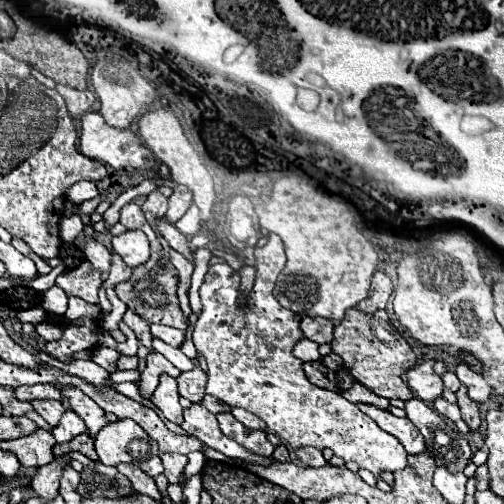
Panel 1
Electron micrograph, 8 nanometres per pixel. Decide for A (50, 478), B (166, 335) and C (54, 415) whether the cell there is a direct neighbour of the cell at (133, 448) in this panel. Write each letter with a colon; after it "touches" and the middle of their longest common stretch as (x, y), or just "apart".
A: apart
B: apart
C: apart

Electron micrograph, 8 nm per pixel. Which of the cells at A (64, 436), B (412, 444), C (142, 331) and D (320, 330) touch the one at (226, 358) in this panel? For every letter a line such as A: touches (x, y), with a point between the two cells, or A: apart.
A: apart
B: touches (383, 429)
C: apart
D: touches (301, 329)

